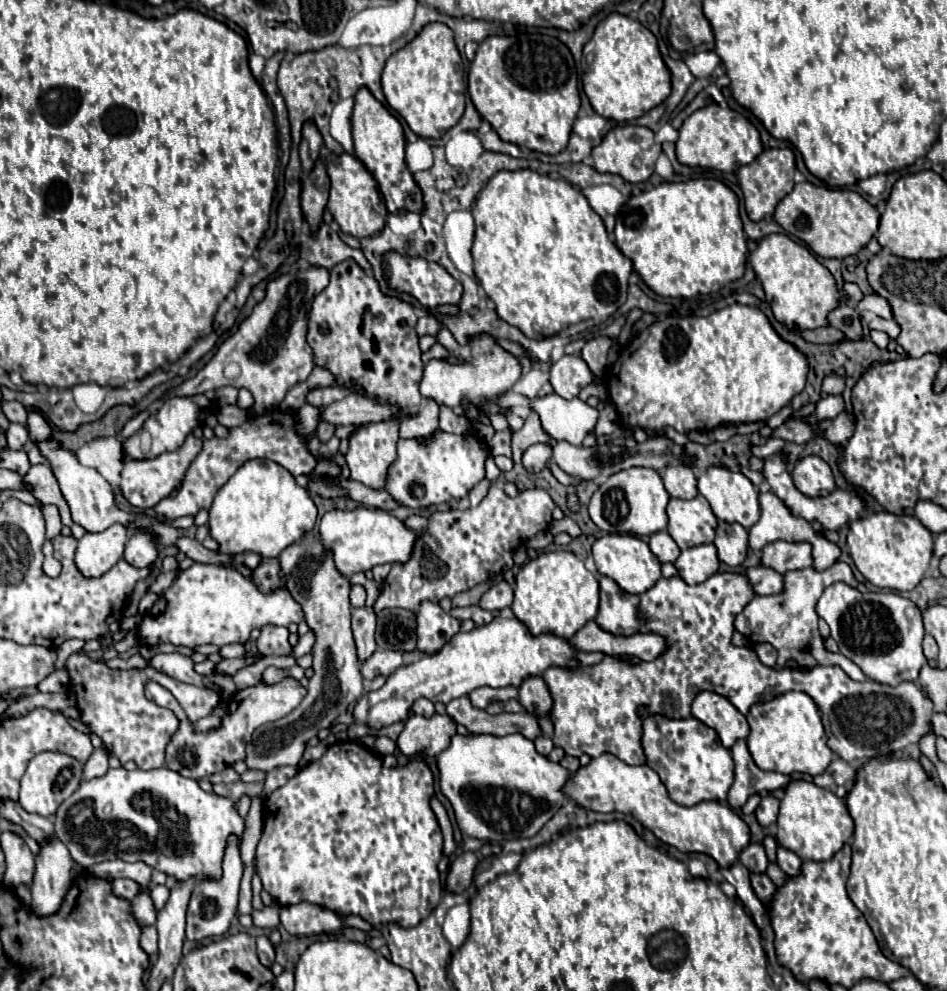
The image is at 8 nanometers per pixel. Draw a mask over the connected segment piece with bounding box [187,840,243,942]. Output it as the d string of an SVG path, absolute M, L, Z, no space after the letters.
M231 840L225 852L225 858L223 858L223 878L221 880L201 880L193 888L189 910L187 910L187 940L201 942L205 938L223 936L229 930L231 920L235 918L235 912L237 912L237 894L239 894L241 874L243 874L243 862L239 856L239 848L235 840Z

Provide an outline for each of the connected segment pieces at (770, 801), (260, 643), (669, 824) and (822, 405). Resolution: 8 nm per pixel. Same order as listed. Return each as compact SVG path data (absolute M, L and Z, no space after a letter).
M765 796L759 804L759 808L755 810L755 816L757 816L759 824L767 828L777 822L777 812L779 812L779 800L775 796Z
M263 626L261 628L261 636L257 638L257 650L261 654L285 656L287 652L291 652L291 644L289 644L287 638L289 638L289 630L287 628Z
M611 754L593 758L589 766L579 768L579 772L571 776L565 792L587 810L633 814L661 842L675 846L679 852L707 854L723 870L731 868L751 842L749 826L729 806L723 806L719 802L703 802L691 808L681 806L669 798L665 784L659 780L653 768L629 766Z
M825 396L825 398L821 398L817 402L815 412L809 414L809 416L803 416L803 418L805 420L825 420L825 418L833 420L843 412L843 408L845 406L843 406L843 398L841 396Z

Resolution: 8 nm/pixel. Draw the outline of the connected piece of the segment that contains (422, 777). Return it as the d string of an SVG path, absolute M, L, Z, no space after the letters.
M335 742L327 748L327 752L307 764L305 768L301 768L283 788L277 788L271 796L265 798L265 810L263 810L263 834L261 840L257 844L257 874L263 882L263 888L271 894L271 898L281 904L281 906L291 906L291 904L299 904L299 902L309 902L321 908L327 908L335 914L341 916L361 916L363 920L367 920L369 924L377 926L377 924L397 924L401 928L413 928L417 926L421 920L425 920L435 906L439 904L443 890L441 890L441 882L439 882L439 870L437 864L443 856L443 836L441 836L441 828L437 824L437 818L431 810L431 798L435 796L433 790L433 772L427 766L427 762L423 758L415 758L409 760L405 766L393 766L387 768L383 766L383 760L379 754L375 754L373 750L369 750L367 746L363 746L361 742Z

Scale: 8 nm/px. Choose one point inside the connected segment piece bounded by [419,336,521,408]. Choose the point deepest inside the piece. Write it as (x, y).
(492, 371)

